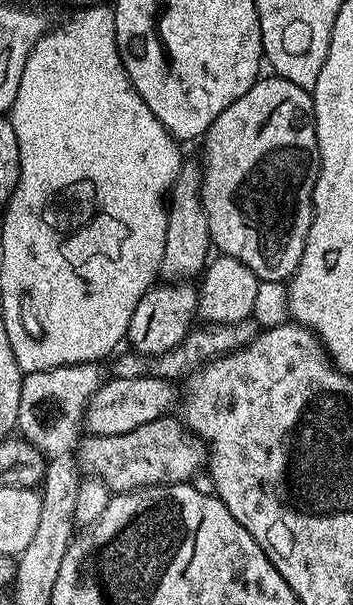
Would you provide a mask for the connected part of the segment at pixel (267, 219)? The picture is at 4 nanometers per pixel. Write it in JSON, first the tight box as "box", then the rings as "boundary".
{"box":[200,75,320,283],"boundary":[[[277,75],[269,76],[263,76],[261,79],[255,81],[251,89],[244,91],[244,95],[240,95],[240,99],[236,99],[236,103],[232,103],[232,107],[224,107],[224,111],[220,111],[220,115],[216,115],[216,119],[201,138],[200,144],[202,144],[203,153],[201,156],[204,158],[202,206],[204,207],[204,215],[208,219],[210,240],[213,248],[219,254],[231,257],[232,259],[240,259],[240,263],[244,263],[244,267],[248,267],[248,271],[252,271],[257,275],[259,282],[279,281],[286,283],[289,282],[295,271],[298,270],[298,264],[304,255],[308,231],[312,227],[314,188],[316,187],[318,168],[320,167],[320,151],[318,150],[318,136],[316,135],[316,127],[314,126],[313,96],[307,90],[296,87],[296,83],[288,83],[288,79]]]}

